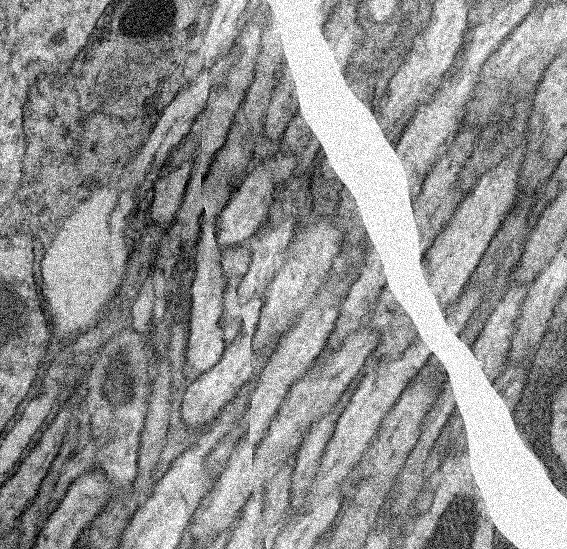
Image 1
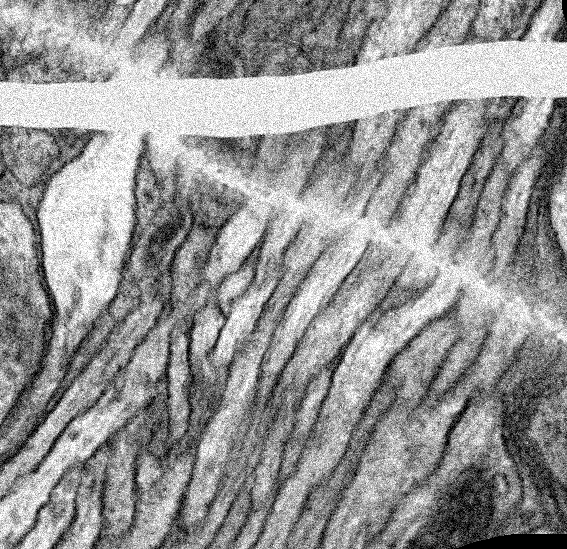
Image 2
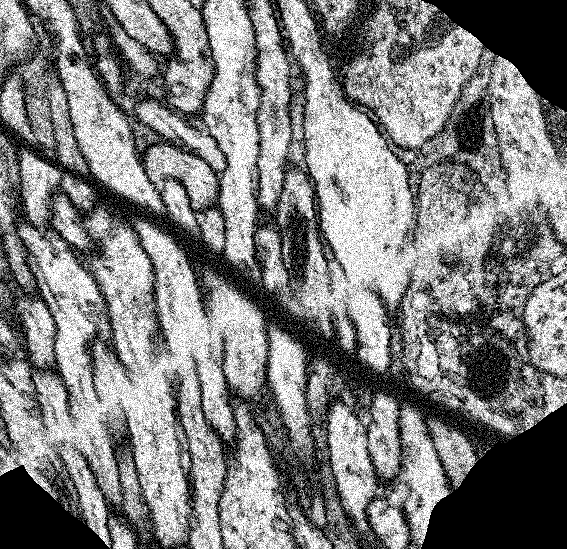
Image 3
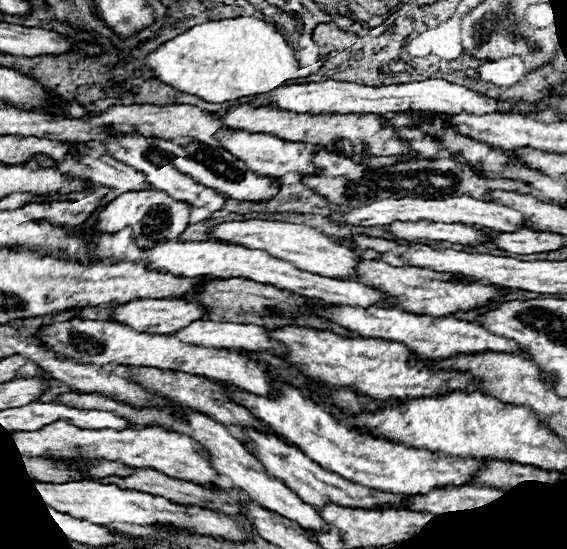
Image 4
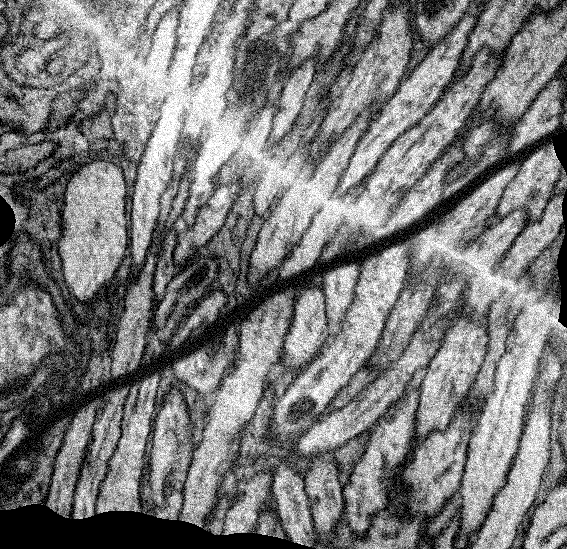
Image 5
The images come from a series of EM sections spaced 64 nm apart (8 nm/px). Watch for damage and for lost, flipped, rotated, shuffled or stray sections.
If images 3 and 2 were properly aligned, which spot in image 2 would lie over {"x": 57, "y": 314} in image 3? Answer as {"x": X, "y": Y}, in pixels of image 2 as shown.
{"x": 413, "y": 327}

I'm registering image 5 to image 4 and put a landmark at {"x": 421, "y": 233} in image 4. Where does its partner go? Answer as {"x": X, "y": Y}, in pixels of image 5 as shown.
{"x": 299, "y": 92}

